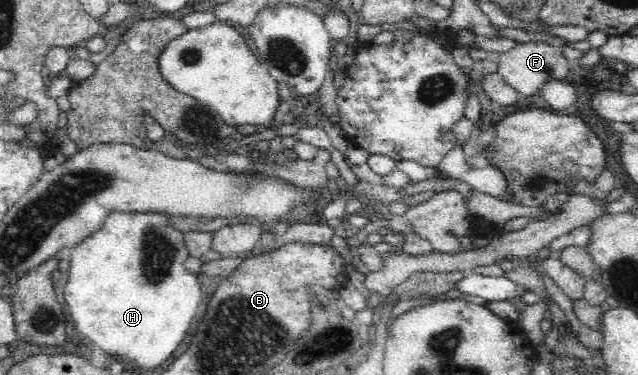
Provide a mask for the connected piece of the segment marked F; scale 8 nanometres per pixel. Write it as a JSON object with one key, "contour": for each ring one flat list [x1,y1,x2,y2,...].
{"contour":[[542,40,516,41,513,48,499,53,495,58,498,61,497,72,510,86,516,88,520,96,536,95,549,80,564,81,571,73,572,62,564,57,562,49]]}

